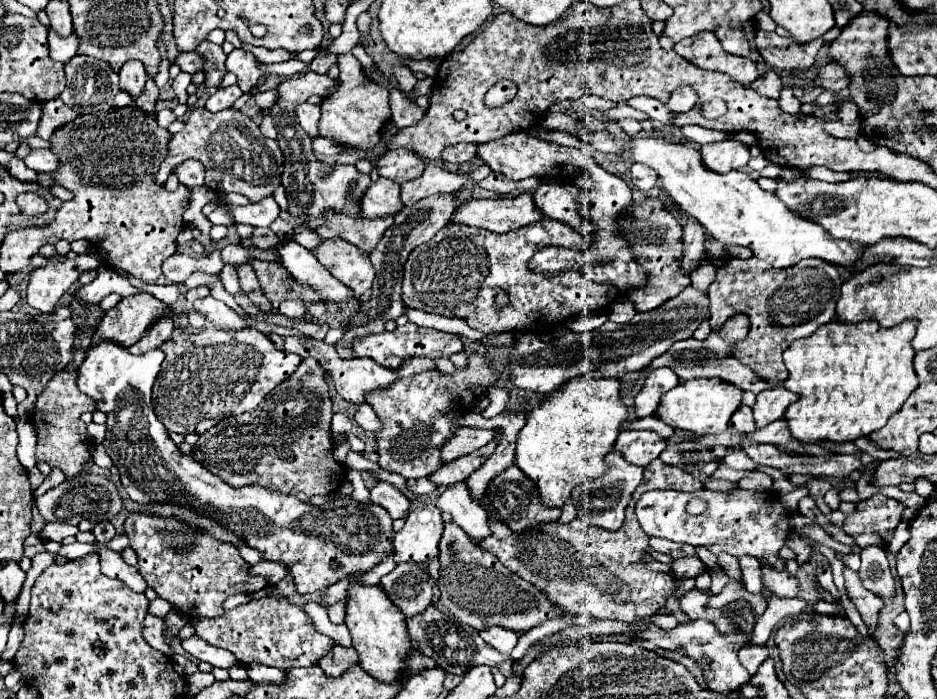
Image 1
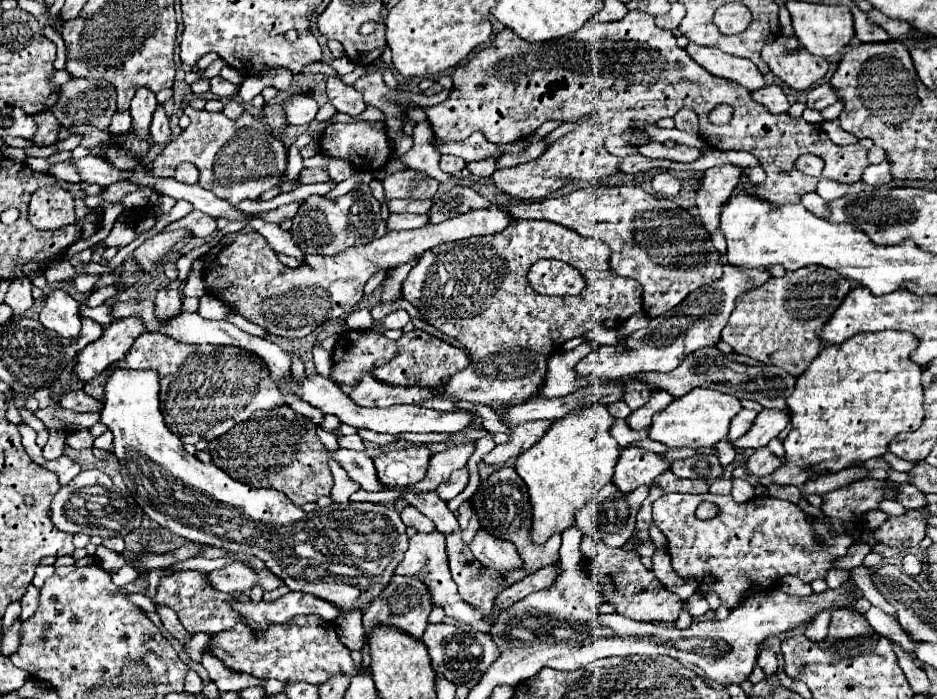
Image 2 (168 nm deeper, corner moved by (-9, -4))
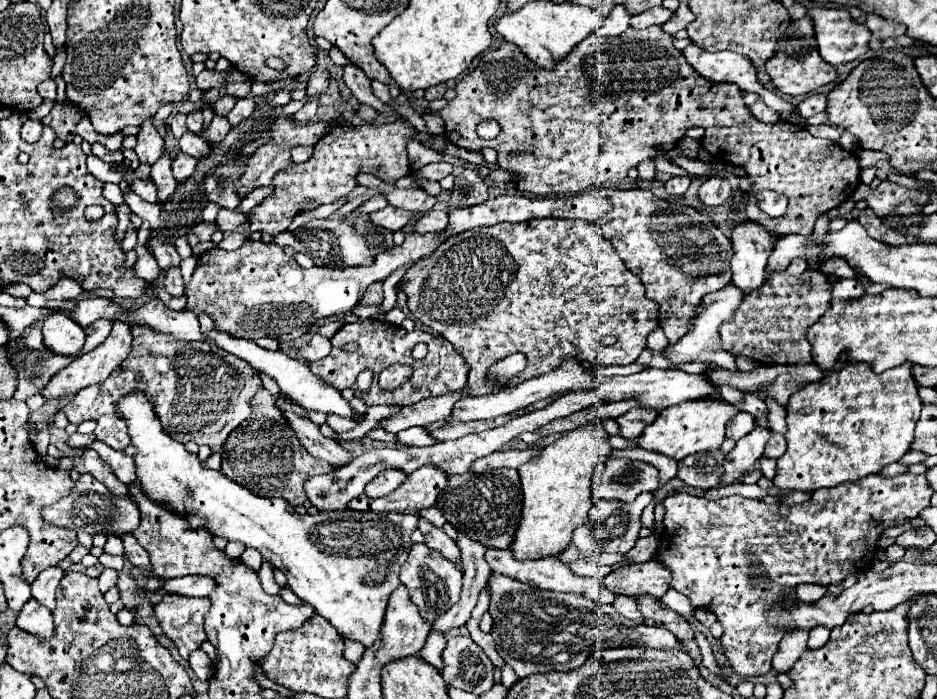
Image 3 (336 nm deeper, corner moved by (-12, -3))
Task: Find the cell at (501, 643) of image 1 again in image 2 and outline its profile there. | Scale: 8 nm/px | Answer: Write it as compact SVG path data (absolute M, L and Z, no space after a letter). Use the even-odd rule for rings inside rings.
M430 532L430 534L414 534L410 538L410 548L406 550L406 558L400 562L400 566L396 568L396 574L400 576L412 576L412 578L420 578L428 590L430 590L430 596L432 596L432 604L434 606L440 606L444 610L446 616L462 622L462 624L468 624L472 626L474 630L480 630L480 632L488 632L490 634L490 624L482 622L482 614L478 610L474 610L472 606L468 606L468 602L464 602L458 594L458 588L450 576L450 570L448 570L448 558L446 558L446 542L444 542L444 534L440 532Z

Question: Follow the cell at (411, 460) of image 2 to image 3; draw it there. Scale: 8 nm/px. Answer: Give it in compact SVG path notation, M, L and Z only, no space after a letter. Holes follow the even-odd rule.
M383 469L383 473L379 473L365 489L365 493L369 497L383 497L383 495L389 495L393 493L403 481L407 479L407 473L401 471L401 469Z

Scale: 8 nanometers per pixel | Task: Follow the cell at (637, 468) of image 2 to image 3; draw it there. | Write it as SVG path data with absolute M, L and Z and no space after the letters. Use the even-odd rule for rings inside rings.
M611 457L605 463L603 473L593 477L593 499L619 499L633 501L643 491L655 491L659 487L659 471L643 461L629 461Z

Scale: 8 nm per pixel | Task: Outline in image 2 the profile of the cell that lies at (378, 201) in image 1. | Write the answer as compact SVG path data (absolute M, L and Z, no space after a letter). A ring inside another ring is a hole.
M390 214L388 218L388 230L410 230L410 228L422 228L430 220L428 214Z

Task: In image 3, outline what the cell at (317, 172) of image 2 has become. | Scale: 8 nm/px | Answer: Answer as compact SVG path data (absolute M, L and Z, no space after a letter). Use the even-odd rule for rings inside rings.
M401 121L385 123L385 125L333 127L323 139L317 141L315 153L309 161L283 169L279 171L279 175L275 175L273 179L275 193L249 213L249 223L251 223L249 229L263 231L269 235L277 235L285 231L291 219L299 213L303 201L315 199L321 205L345 197L355 187L357 173L371 173L381 177L383 181L395 183L395 179L405 177L409 171L405 143L407 139L411 139L411 135L413 129Z

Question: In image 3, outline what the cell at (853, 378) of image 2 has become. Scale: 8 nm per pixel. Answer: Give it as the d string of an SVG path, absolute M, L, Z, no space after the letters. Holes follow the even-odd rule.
M843 353L841 355L841 369L839 371L825 371L825 377L821 381L815 381L811 385L803 385L803 389L799 389L797 393L791 395L789 403L787 403L787 451L783 457L777 459L777 475L773 479L773 483L781 489L797 489L797 491L815 491L815 489L821 489L821 487L835 487L839 483L845 483L845 481L857 481L865 475L871 475L871 473L879 473L881 467L893 463L893 461L899 461L907 451L909 451L909 445L913 441L913 431L915 431L915 425L919 421L919 411L921 411L921 399L919 399L919 393L917 393L917 383L911 375L911 363L903 363L899 367L893 367L881 375L877 375L869 363L855 363L849 359L849 353Z

